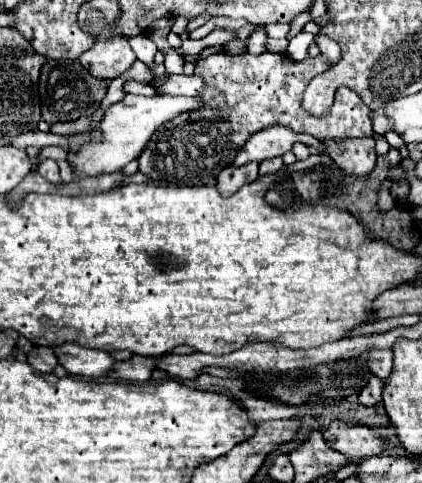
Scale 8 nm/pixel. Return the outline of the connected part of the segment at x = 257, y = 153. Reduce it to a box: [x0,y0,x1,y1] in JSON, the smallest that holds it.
[232,125,324,165]

